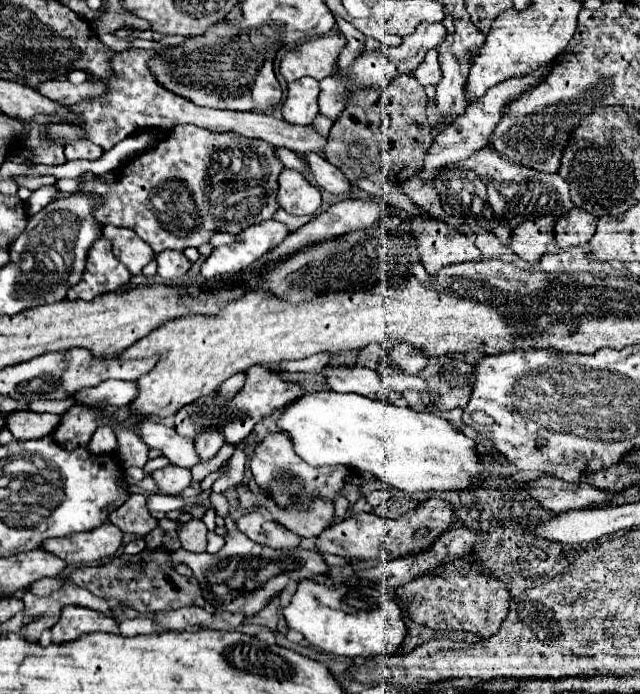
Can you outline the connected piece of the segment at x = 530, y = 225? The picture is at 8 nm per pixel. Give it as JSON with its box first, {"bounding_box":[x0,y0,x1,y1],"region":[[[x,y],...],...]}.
{"bounding_box":[508,214,554,264],"region":[[[546,214],[542,218],[532,218],[522,222],[512,230],[508,246],[526,262],[534,264],[546,254],[548,242],[554,240],[554,216]]]}

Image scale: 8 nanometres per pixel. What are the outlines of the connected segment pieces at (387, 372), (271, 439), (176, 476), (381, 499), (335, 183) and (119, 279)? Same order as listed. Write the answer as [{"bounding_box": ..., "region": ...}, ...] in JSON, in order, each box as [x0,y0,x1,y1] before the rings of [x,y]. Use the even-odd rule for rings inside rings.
[{"bounding_box":[378,358,428,392],"region":[[[388,358],[380,364],[378,372],[380,372],[382,382],[384,382],[390,390],[394,390],[394,392],[404,392],[406,388],[412,388],[412,390],[418,390],[418,392],[420,392],[420,390],[422,390],[422,392],[428,392],[428,386],[426,386],[426,380],[424,380],[424,378],[420,378],[420,376],[410,376],[410,374],[400,372],[398,368],[394,368],[394,366],[390,364]]]},{"bounding_box":[250,432,350,522],"region":[[[282,432],[268,434],[262,442],[256,444],[252,456],[250,456],[250,470],[254,474],[254,480],[258,486],[262,486],[276,502],[288,504],[290,500],[308,500],[316,494],[330,498],[336,504],[336,522],[346,516],[348,500],[340,494],[340,488],[344,486],[344,478],[350,474],[350,468],[346,466],[310,466],[298,454],[294,452],[294,446],[290,438]]]},{"bounding_box":[152,464,192,496],"region":[[[168,464],[168,466],[162,468],[162,470],[156,470],[156,472],[152,474],[152,478],[156,480],[156,484],[160,486],[162,492],[172,494],[172,496],[176,496],[178,492],[182,492],[182,490],[184,490],[186,486],[190,486],[190,482],[192,482],[190,470],[188,470],[188,468],[174,466],[174,464]]]},{"bounding_box":[366,490,390,506],"region":[[[376,490],[376,492],[370,492],[368,496],[366,496],[366,500],[368,500],[368,504],[370,506],[380,506],[380,504],[384,504],[384,502],[388,502],[390,500],[390,492],[388,490]]]},{"bounding_box":[306,152,350,196],"region":[[[312,152],[312,154],[308,154],[306,160],[310,164],[316,186],[320,186],[320,188],[324,188],[324,190],[328,190],[328,192],[332,192],[336,196],[350,192],[350,184],[346,182],[342,170],[332,166],[324,156]]]},{"bounding_box":[66,236,130,300],"region":[[[100,236],[88,252],[86,268],[76,286],[66,294],[68,300],[92,300],[100,294],[118,292],[130,284],[130,272],[112,254],[110,240]]]}]

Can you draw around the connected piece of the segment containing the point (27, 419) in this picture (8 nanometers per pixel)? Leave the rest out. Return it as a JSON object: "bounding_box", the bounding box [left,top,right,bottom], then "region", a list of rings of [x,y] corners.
{"bounding_box":[6,412,60,438],"region":[[[18,412],[12,416],[6,416],[6,428],[14,434],[14,438],[40,438],[44,434],[50,434],[60,426],[58,414],[38,414],[38,412]]]}

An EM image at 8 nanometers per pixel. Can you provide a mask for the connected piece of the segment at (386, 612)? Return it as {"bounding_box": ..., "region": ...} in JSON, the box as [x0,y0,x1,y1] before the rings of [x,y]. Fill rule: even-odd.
{"bounding_box":[282,580,406,658],"region":[[[304,580],[298,584],[298,592],[282,612],[288,628],[298,630],[312,646],[344,658],[392,656],[398,652],[406,636],[406,624],[398,602],[390,594],[368,584],[330,590],[314,580]]]}

